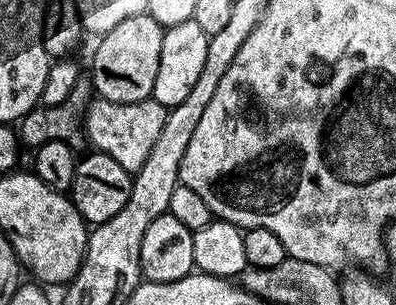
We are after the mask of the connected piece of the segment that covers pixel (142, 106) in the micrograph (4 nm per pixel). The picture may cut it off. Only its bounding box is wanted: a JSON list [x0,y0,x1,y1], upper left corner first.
[84,98,168,173]

